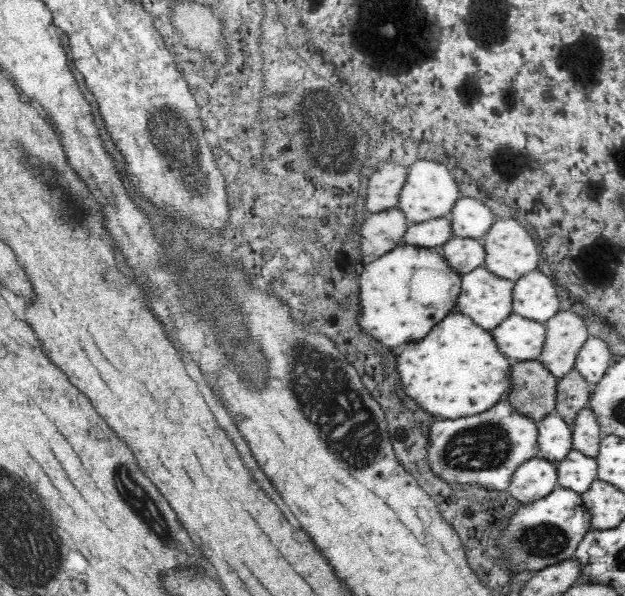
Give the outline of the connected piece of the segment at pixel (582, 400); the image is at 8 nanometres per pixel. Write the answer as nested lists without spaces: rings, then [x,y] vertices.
[[[578,370],[568,372],[558,380],[556,392],[556,411],[571,426],[577,420],[578,412],[588,407],[592,394],[592,384]]]

